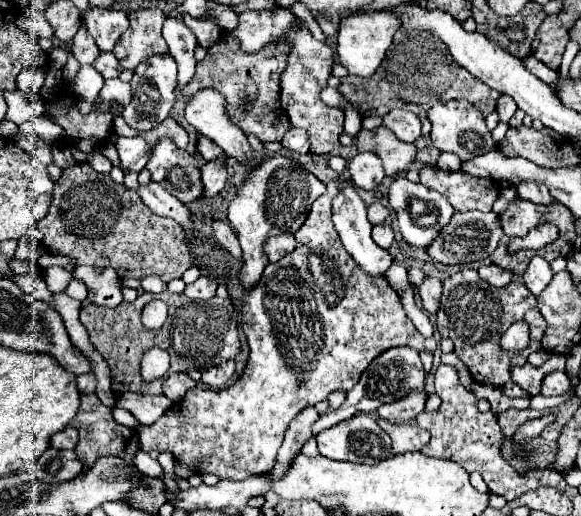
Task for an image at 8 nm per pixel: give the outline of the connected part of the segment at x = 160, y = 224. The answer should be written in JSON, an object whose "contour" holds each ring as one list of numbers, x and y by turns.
{"contour":[[76,163,62,171,60,181,54,185,50,211,36,227,42,231,42,243,52,255,70,257,78,265,114,267,120,279,142,279,156,273,170,283,194,265,184,241,186,233,176,221,152,213,136,191,114,183,110,175,96,173,88,163]]}

